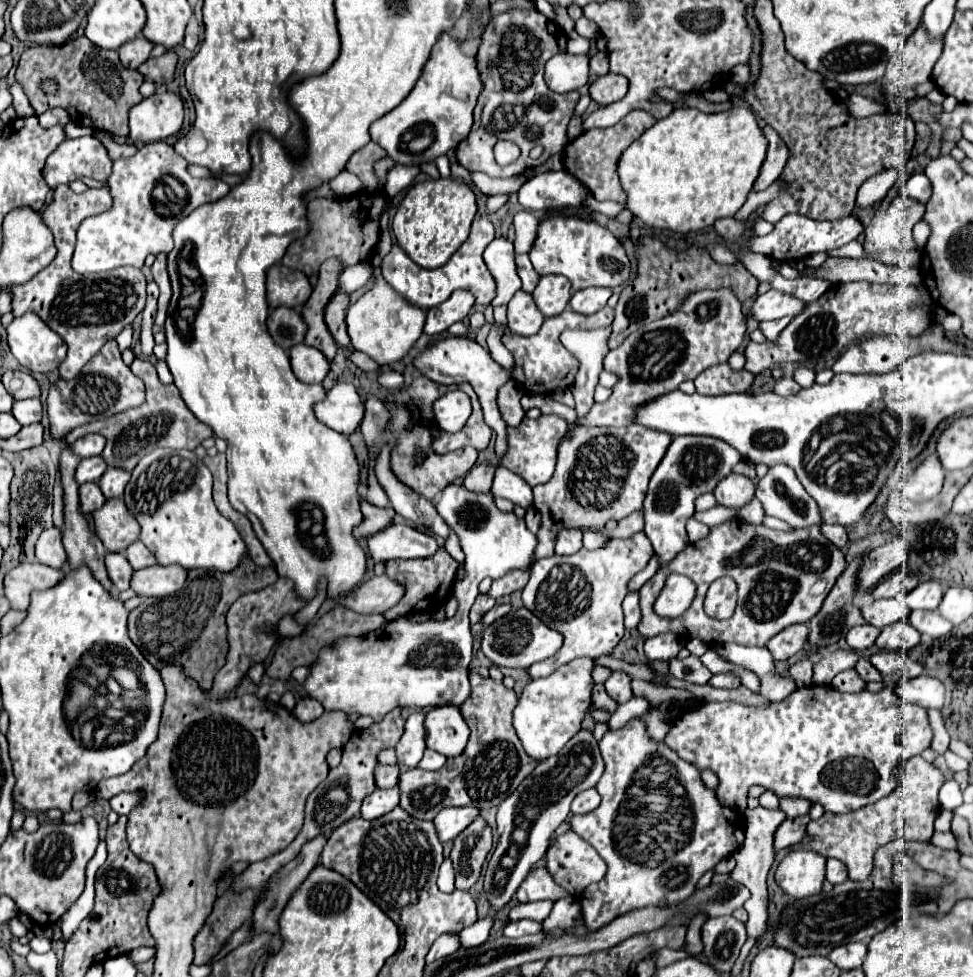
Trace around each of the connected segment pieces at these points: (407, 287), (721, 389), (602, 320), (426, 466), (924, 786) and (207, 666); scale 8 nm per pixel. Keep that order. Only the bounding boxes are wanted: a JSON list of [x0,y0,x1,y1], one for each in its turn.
[[380,217,496,309],[696,363,754,395],[502,305,614,395],[390,425,478,501],[806,755,944,881],[130,557,278,691]]

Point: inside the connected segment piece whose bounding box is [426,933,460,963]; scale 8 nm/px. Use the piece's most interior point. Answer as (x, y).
(446, 945)

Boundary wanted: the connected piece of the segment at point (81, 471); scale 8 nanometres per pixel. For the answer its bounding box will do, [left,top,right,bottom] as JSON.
[76,455,106,485]

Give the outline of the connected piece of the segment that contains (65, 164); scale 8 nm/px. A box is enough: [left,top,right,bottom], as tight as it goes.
[44,137,112,189]

